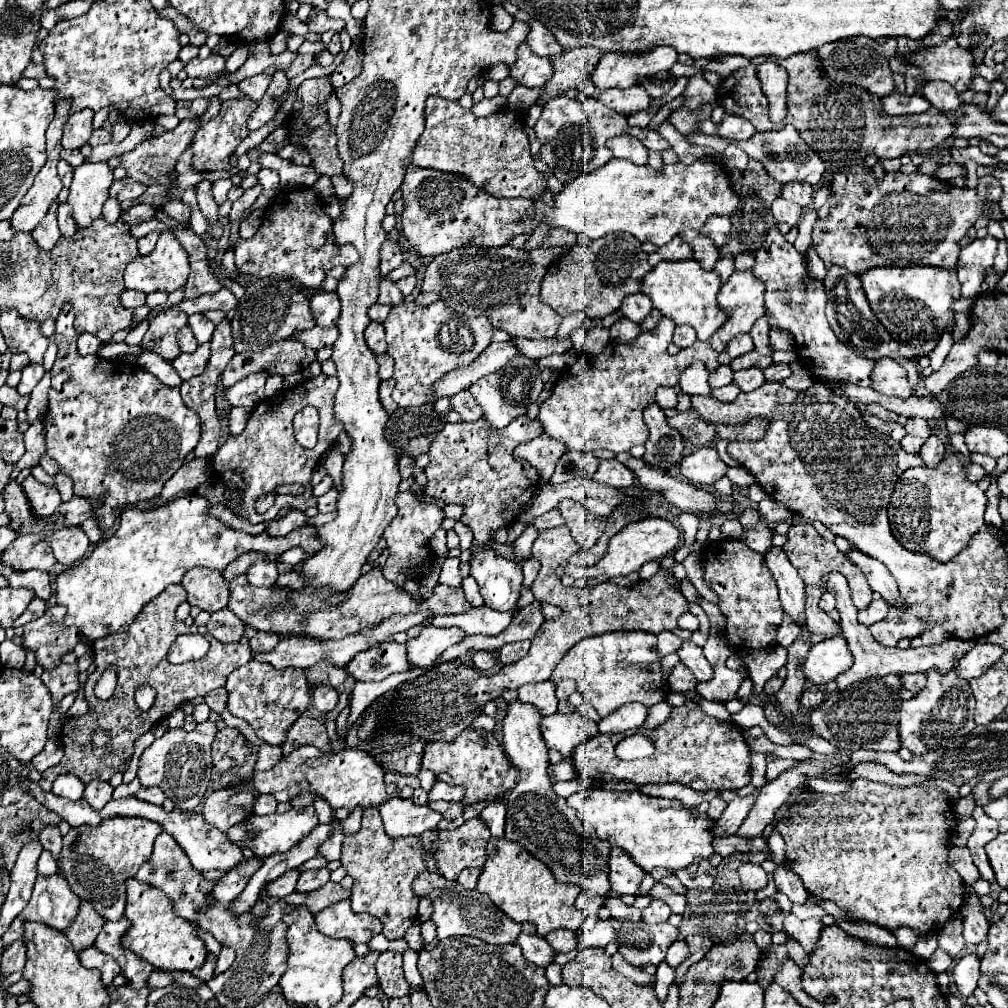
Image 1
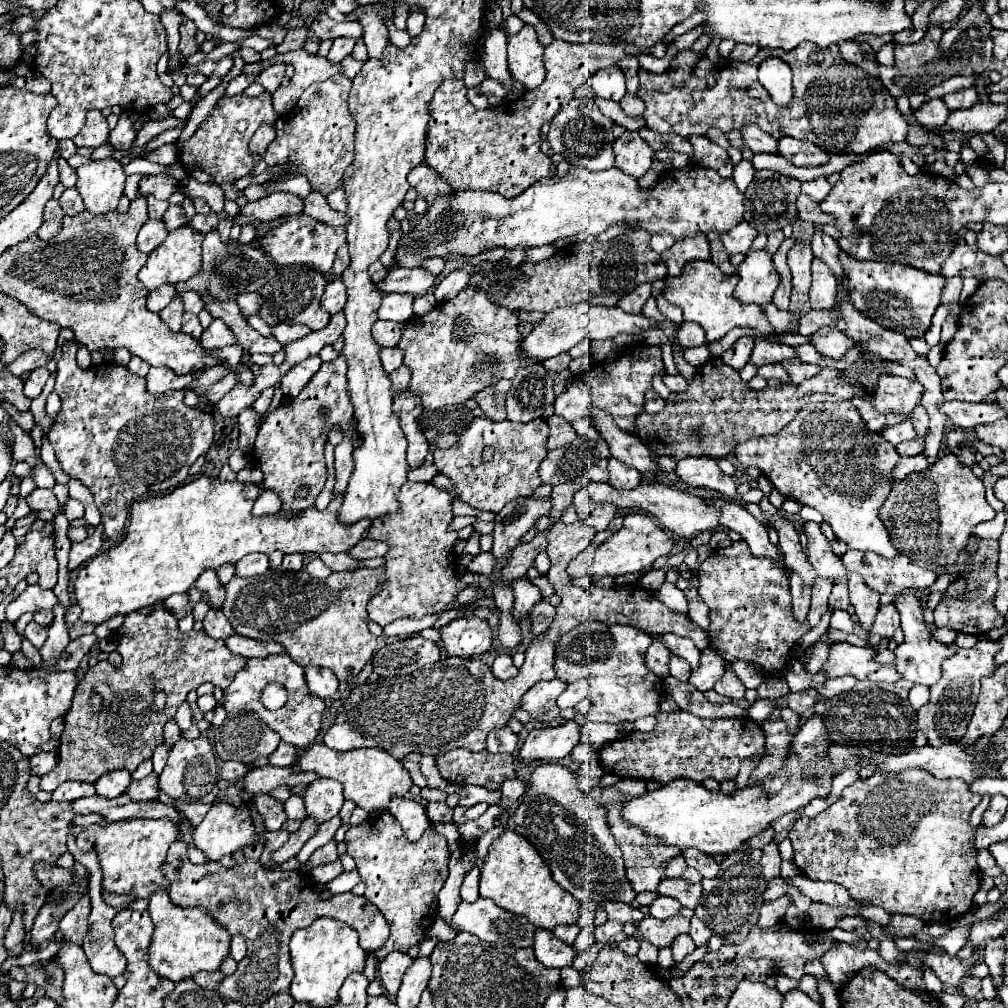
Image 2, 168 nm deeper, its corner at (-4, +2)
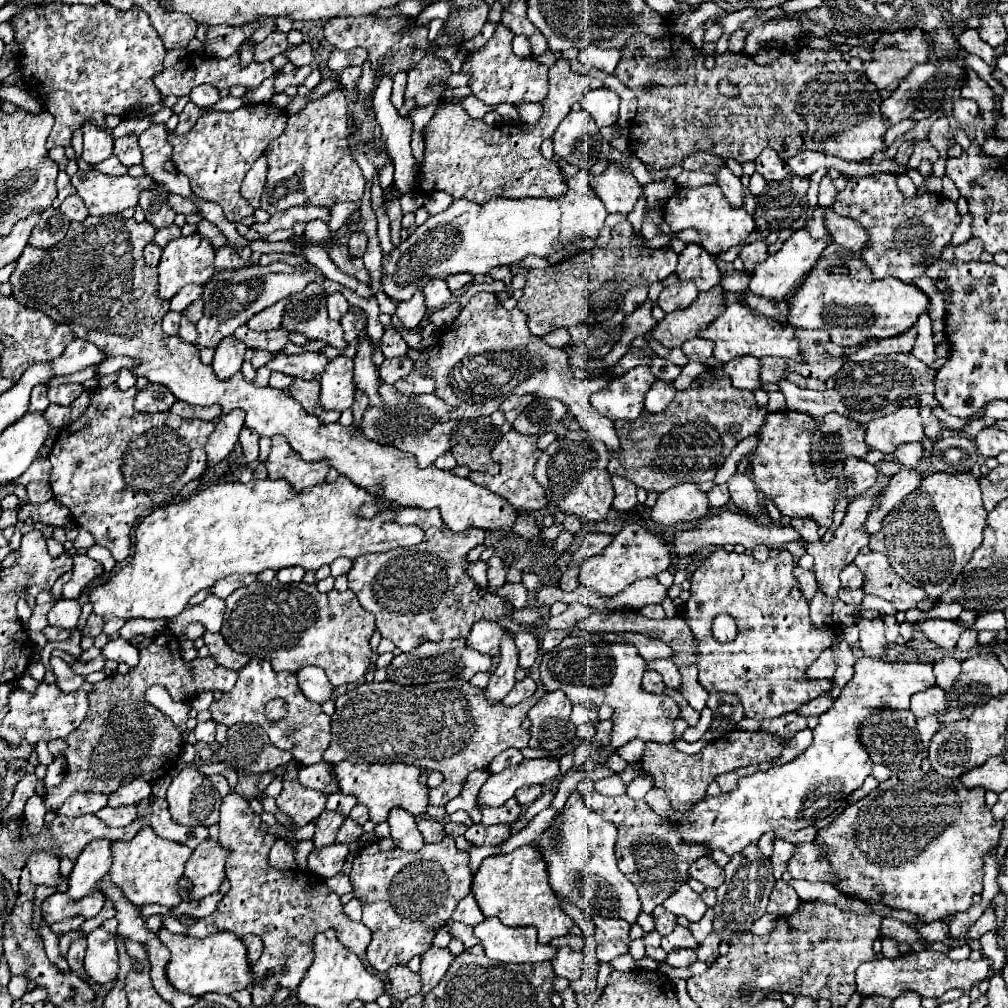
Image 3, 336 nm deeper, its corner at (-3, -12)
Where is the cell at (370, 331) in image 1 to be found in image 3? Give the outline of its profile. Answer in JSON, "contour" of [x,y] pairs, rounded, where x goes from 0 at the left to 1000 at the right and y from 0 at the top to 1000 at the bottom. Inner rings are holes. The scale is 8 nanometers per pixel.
{"contour":[[[381,327],[377,347],[381,355],[399,355],[405,351],[405,341],[399,337],[399,333],[391,327]]]}

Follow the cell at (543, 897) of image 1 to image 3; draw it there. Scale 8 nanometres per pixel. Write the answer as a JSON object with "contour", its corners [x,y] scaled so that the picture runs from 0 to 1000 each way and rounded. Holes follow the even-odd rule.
{"contour":[[[516,839],[506,847],[484,849],[474,861],[468,873],[468,887],[480,909],[492,909],[500,919],[530,919],[534,923],[534,935],[544,937],[552,929],[562,929],[569,919],[569,913],[556,901],[554,889],[544,879],[544,867],[538,849],[530,839]]]}

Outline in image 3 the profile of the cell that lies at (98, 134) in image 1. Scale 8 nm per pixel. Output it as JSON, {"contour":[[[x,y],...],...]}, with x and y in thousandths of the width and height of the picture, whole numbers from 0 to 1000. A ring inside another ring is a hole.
{"contour":[[[123,135],[123,137],[115,137],[113,139],[113,155],[117,155],[117,159],[123,165],[133,165],[141,161],[141,151],[137,145],[137,137],[135,135]]]}

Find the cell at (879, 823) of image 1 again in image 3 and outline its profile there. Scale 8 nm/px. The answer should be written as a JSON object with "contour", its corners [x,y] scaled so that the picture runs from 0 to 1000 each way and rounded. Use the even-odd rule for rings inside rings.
{"contour":[[[895,766],[875,776],[861,790],[835,804],[819,821],[812,823],[808,839],[823,853],[827,879],[839,889],[857,895],[875,895],[889,903],[901,903],[915,915],[937,913],[948,905],[958,905],[964,899],[964,889],[974,887],[974,849],[992,833],[996,817],[986,813],[976,798],[976,782],[958,784],[948,774],[937,772],[931,766]],[[897,804],[901,810],[887,810]]]}

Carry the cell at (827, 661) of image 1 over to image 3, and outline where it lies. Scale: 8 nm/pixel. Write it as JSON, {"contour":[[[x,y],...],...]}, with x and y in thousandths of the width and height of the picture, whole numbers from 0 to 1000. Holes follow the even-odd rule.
{"contour":[[[853,653],[847,659],[847,668],[840,682],[835,684],[823,703],[813,710],[806,738],[788,756],[764,764],[752,764],[746,770],[734,772],[728,786],[708,792],[700,790],[687,798],[683,806],[669,806],[665,812],[669,813],[671,827],[681,837],[698,837],[702,845],[716,843],[726,849],[740,837],[752,835],[752,831],[764,823],[796,823],[806,819],[812,812],[833,802],[837,792],[853,782],[859,770],[863,770],[867,758],[851,734],[851,722],[863,704],[901,702],[903,690],[923,683],[923,679],[927,679],[927,669],[925,655],[921,653],[907,653],[903,657]]]}

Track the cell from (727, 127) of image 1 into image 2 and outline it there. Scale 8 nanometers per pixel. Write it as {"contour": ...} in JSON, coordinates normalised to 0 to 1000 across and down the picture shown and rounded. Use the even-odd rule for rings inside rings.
{"contour":[[[749,123],[747,125],[737,125],[735,127],[735,133],[737,133],[739,145],[745,147],[747,151],[771,153],[771,139],[765,133],[761,133],[755,127],[751,127]]]}

